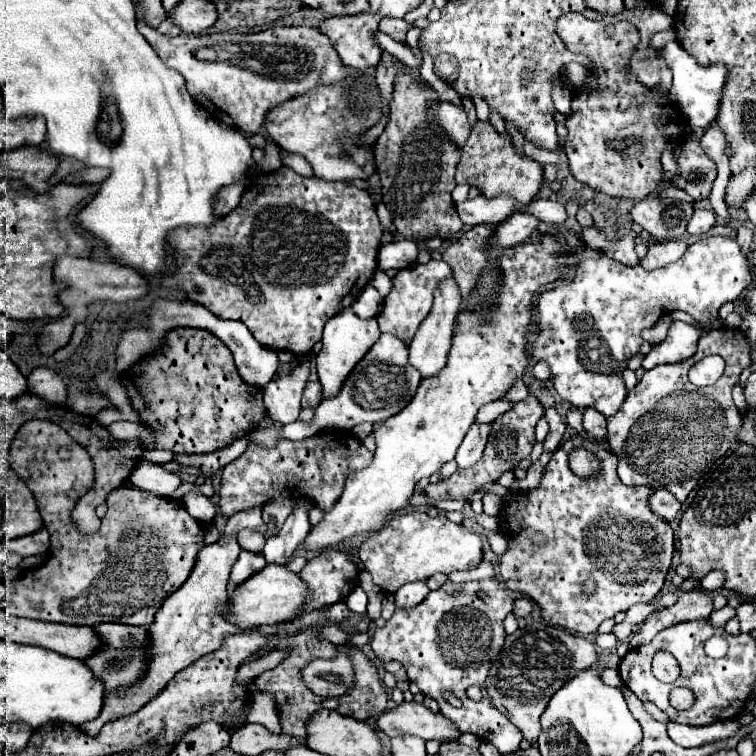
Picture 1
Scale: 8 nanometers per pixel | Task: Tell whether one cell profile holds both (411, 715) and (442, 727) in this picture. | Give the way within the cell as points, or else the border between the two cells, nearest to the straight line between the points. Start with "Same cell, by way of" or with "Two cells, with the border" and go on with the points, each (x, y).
Same cell, by way of (427, 719)

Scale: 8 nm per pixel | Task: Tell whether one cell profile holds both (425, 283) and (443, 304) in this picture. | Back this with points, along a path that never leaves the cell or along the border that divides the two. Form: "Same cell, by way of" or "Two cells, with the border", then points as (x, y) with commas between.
Two cells, with the border (408, 345), (413, 341), (421, 322), (428, 317), (433, 307), (433, 294), (437, 286), (443, 280), (452, 277)

